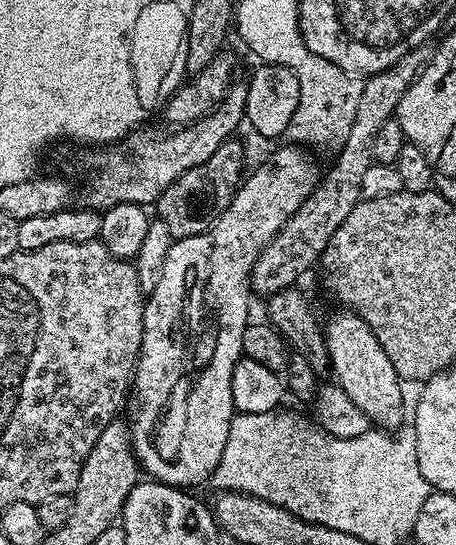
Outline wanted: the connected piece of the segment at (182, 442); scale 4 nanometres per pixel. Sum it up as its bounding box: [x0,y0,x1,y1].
[127,146,319,489]

